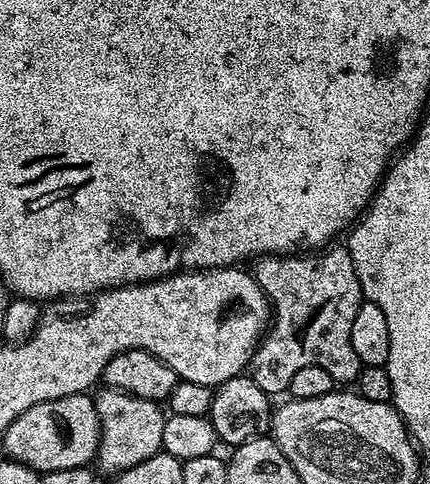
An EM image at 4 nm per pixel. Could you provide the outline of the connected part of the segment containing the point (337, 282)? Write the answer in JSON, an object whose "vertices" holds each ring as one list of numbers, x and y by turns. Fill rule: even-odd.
{"vertices":[[332,244,319,252,297,252,295,254,266,254,254,262,256,283,268,298,272,307,272,321,254,352,250,363,250,377,262,392,270,396,284,394,290,380,302,368,317,366,326,368,330,376,338,384,355,383,360,375,362,363,358,360,358,352,354,352,354,344,350,344,350,328,354,325,354,316,358,316,358,308,362,301,358,276,354,272,354,260,350,260,350,252,343,245]]}

